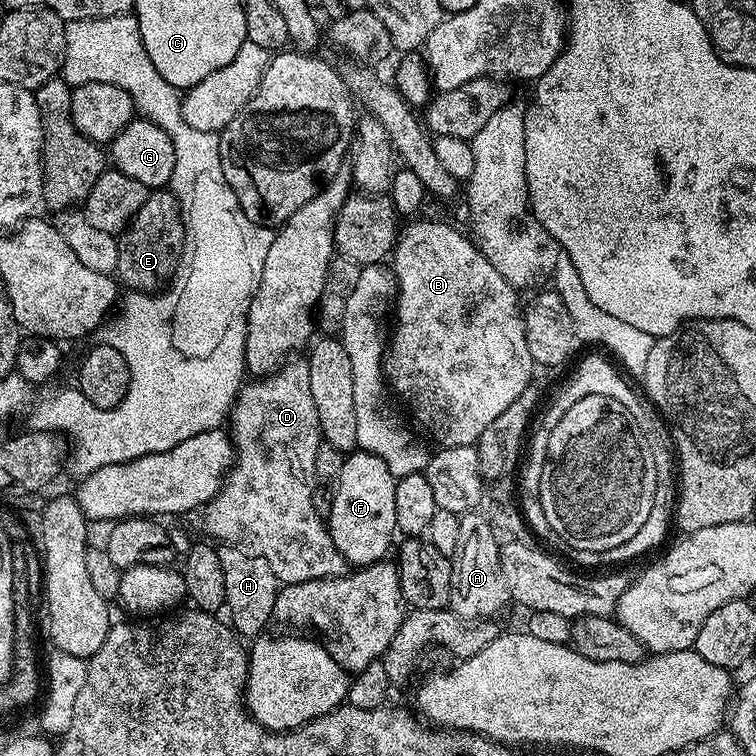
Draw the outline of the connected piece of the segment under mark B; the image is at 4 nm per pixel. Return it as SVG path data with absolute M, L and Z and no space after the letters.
M421 218L413 219L411 222L405 223L401 227L398 233L398 239L396 247L390 257L390 267L396 277L396 299L394 301L394 324L396 320L396 333L393 331L390 336L390 347L387 349L384 357L384 374L387 383L390 385L391 391L395 393L397 397L401 396L402 399L408 403L408 408L412 411L411 419L415 421L417 425L421 424L434 439L437 440L437 445L453 448L454 446L472 446L476 441L480 439L482 430L486 430L486 426L490 426L490 422L494 422L494 418L498 418L498 414L502 414L502 410L506 410L506 406L511 406L514 403L514 398L518 398L518 394L522 394L522 390L526 390L533 383L532 371L534 371L534 365L530 358L530 346L526 346L526 330L524 329L524 313L522 311L522 300L519 300L517 289L510 286L510 282L506 282L506 278L502 278L502 274L498 274L498 270L494 270L494 266L490 266L490 262L483 256L476 245L465 233L459 232L456 228L451 228L448 224L443 224L440 220L420 220Z

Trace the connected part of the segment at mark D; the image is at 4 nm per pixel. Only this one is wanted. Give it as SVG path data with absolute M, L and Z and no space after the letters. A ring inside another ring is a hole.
M296 359L281 364L271 376L249 379L236 395L236 403L230 413L230 435L236 458L232 471L224 478L220 493L202 512L204 528L213 536L213 541L247 548L266 558L281 585L334 578L345 575L350 568L348 560L342 558L338 546L334 546L330 538L325 517L312 504L312 494L318 487L314 454L322 443L322 437L318 406L314 406L314 398L310 394L310 366L307 359Z

